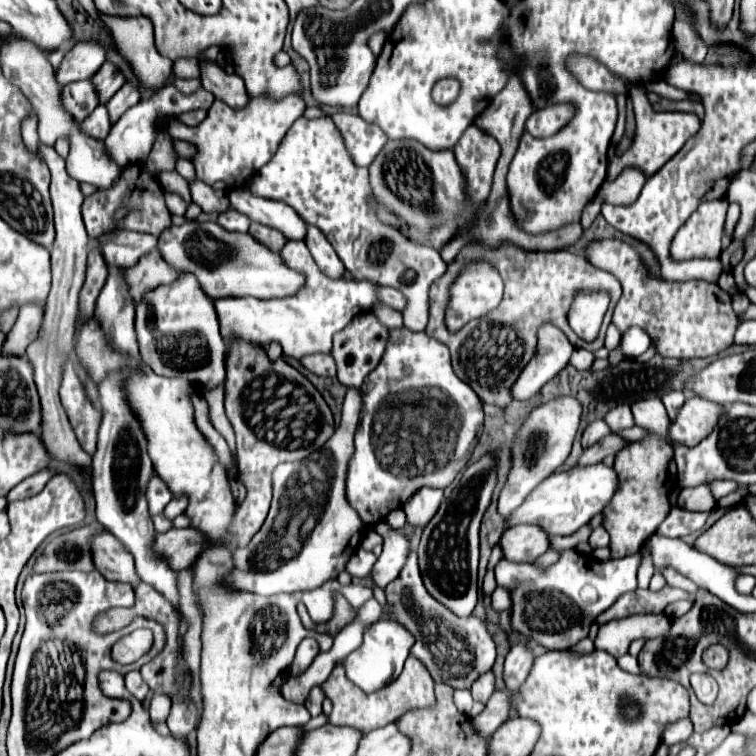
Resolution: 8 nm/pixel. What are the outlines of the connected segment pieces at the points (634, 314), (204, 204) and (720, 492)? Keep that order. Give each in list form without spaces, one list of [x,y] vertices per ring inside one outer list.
[[[618,239],[590,241],[586,247],[586,259],[596,267],[614,273],[624,287],[624,295],[612,317],[616,327],[620,331],[626,331],[632,325],[642,327],[658,343],[658,355],[674,359],[712,357],[732,345],[738,319],[732,311],[730,295],[726,295],[716,283],[668,281],[662,275],[652,275],[640,253]]]
[[[200,179],[190,183],[190,193],[192,193],[192,201],[196,205],[200,205],[204,213],[220,213],[230,207],[226,191],[214,191],[206,183],[202,183]]]
[[[710,481],[708,487],[710,487],[714,499],[720,501],[722,497],[726,497],[726,495],[732,493],[738,487],[738,483],[734,483],[734,481]]]

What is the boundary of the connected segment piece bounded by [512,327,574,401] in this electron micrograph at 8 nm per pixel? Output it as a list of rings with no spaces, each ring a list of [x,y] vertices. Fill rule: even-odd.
[[[544,329],[538,337],[538,351],[532,361],[524,367],[518,381],[512,387],[512,395],[518,401],[532,399],[540,389],[552,381],[564,367],[568,367],[572,357],[572,343],[558,329]]]

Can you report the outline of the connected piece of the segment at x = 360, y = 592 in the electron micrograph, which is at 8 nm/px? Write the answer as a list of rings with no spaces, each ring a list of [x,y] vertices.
[[[346,585],[344,591],[340,591],[340,593],[344,593],[344,597],[348,599],[348,603],[352,605],[354,611],[358,611],[372,597],[370,587],[364,587],[364,585]]]

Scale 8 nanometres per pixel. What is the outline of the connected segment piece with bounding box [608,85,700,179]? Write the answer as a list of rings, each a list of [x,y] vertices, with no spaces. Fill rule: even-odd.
[[[632,85],[628,89],[628,97],[634,103],[636,135],[634,135],[632,147],[624,153],[624,157],[612,157],[610,159],[608,179],[614,179],[624,167],[640,167],[648,177],[654,175],[664,163],[668,163],[668,159],[672,159],[684,147],[684,143],[692,135],[698,133],[698,127],[700,127],[700,119],[694,113],[658,113],[658,111],[652,111],[644,89],[638,89],[636,85]]]

